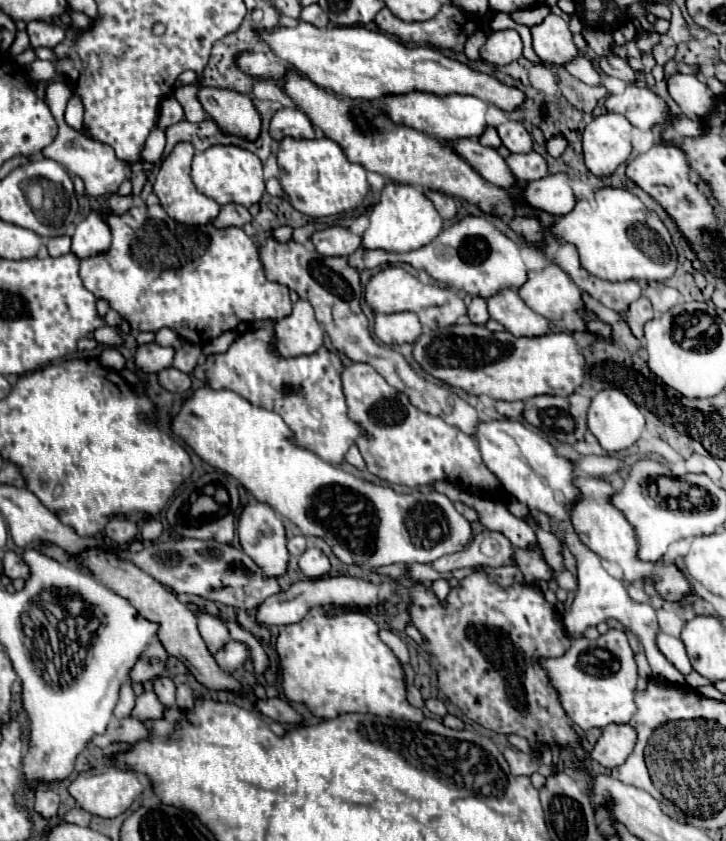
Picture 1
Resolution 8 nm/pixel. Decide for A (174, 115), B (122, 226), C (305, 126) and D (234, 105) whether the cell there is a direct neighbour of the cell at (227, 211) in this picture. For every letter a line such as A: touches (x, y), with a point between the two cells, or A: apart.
A: apart
B: touches (226, 227)
C: apart
D: apart

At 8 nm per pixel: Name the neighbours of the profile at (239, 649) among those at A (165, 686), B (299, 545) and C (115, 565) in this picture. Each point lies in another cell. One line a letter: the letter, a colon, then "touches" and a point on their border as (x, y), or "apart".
A: apart
B: apart
C: touches (221, 666)

